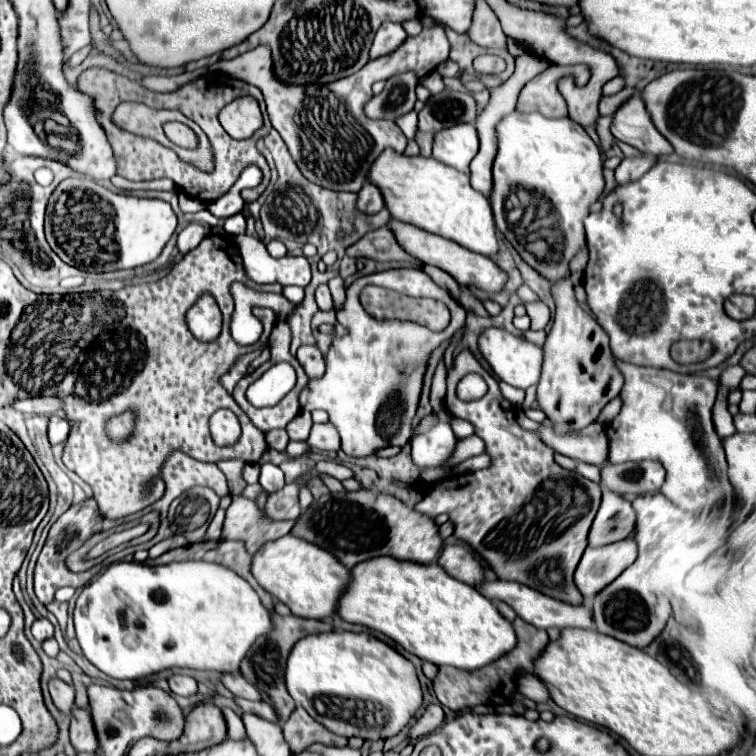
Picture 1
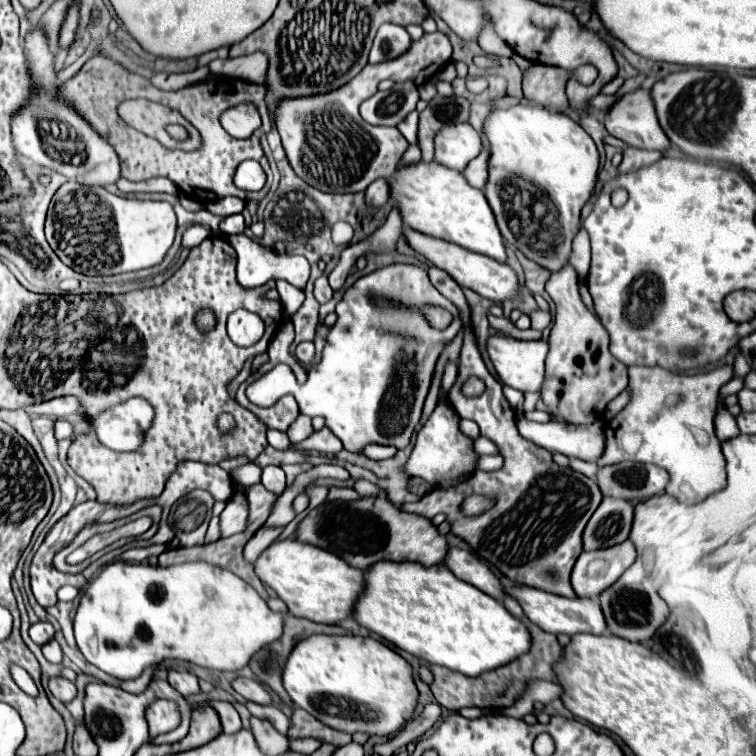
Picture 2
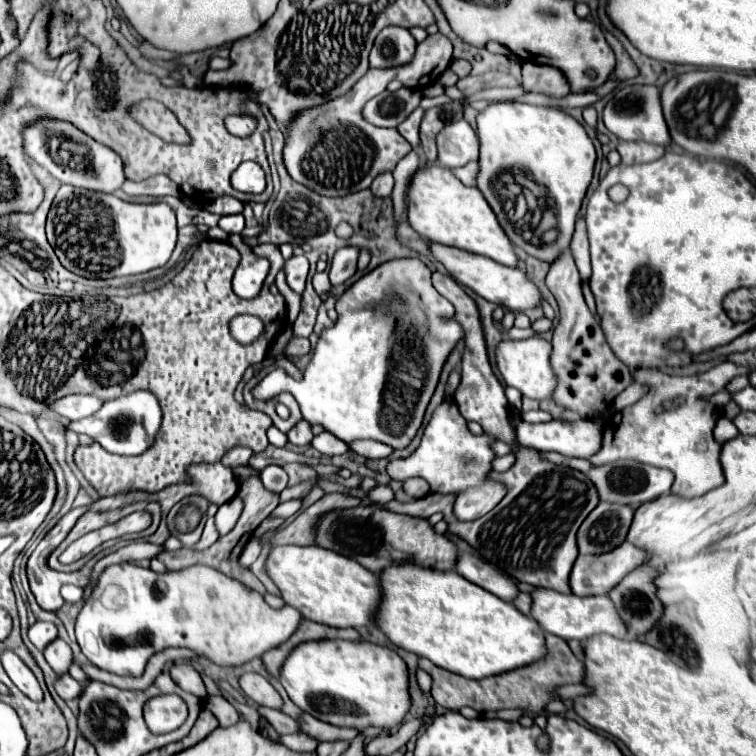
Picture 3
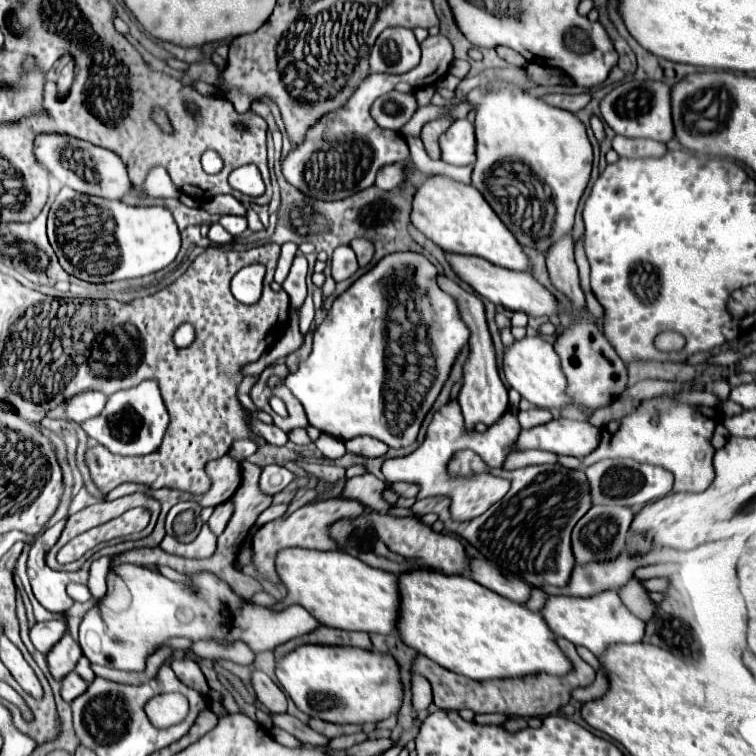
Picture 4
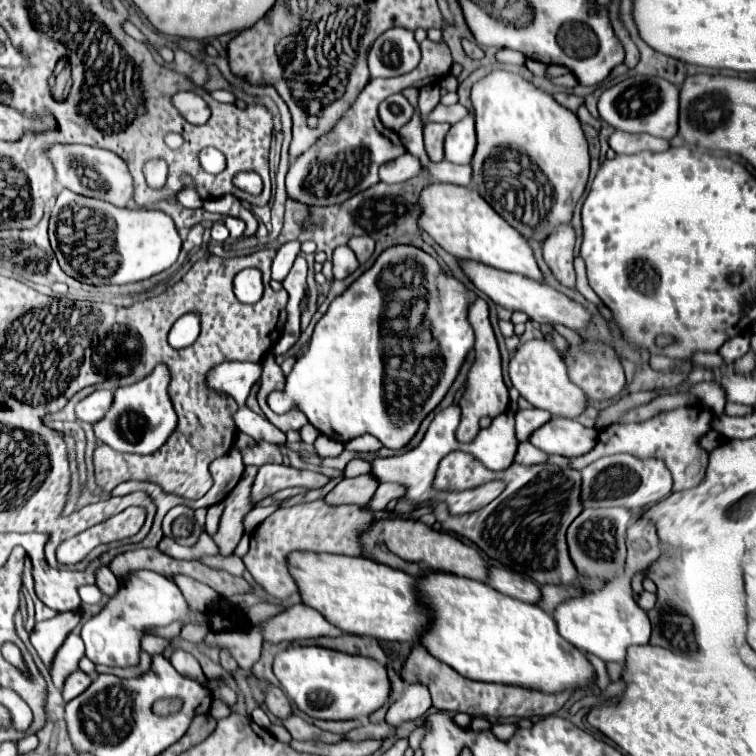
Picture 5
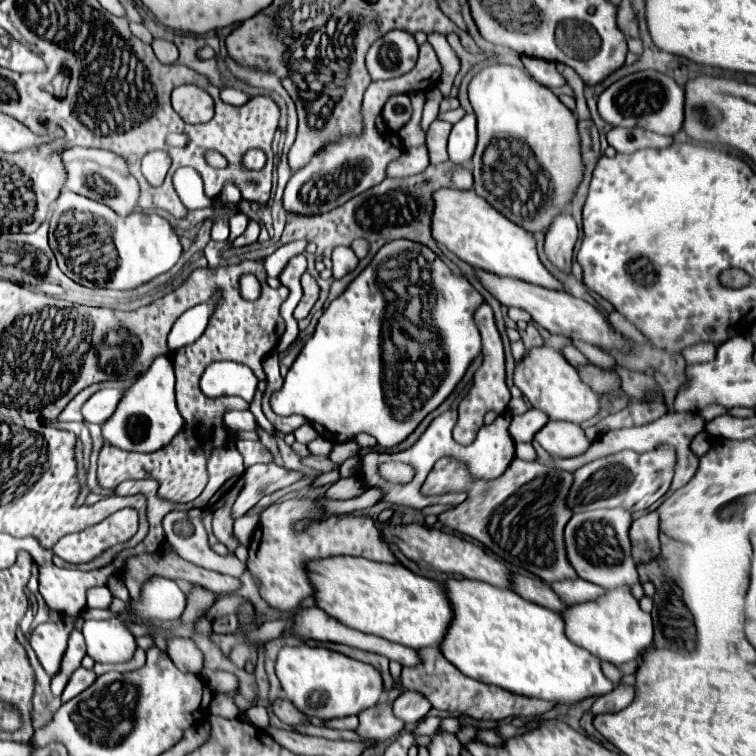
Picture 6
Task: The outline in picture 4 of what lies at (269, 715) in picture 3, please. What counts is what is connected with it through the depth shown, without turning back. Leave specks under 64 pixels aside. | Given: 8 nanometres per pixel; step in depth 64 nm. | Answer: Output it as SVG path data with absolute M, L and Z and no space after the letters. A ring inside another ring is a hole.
M270 714L274 726L290 732L292 736L296 736L300 742L304 744L312 744L312 746L322 746L324 742L328 742L322 734L316 734L308 724L300 722L298 718L290 716L290 714Z

